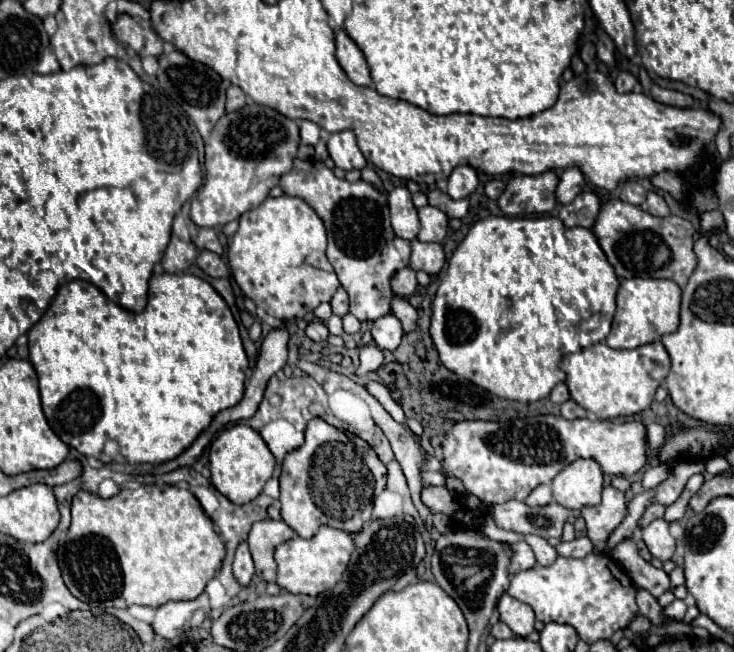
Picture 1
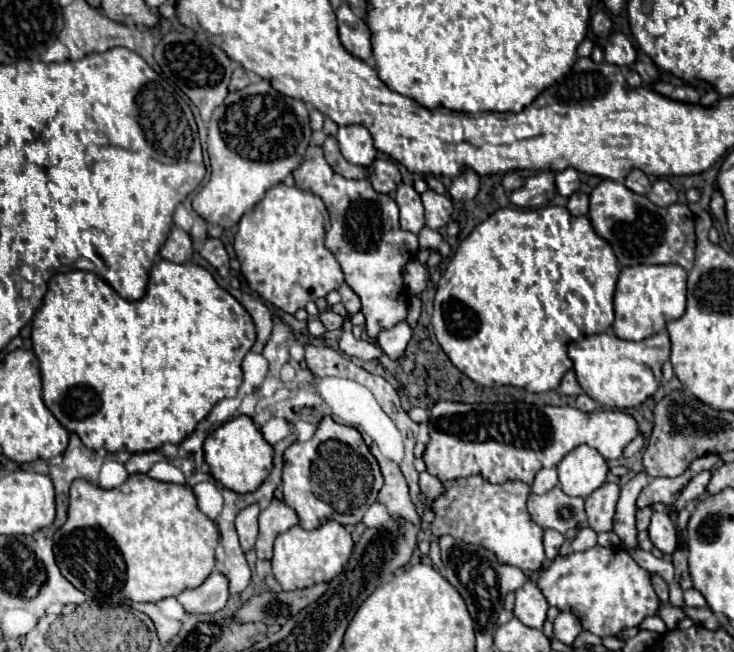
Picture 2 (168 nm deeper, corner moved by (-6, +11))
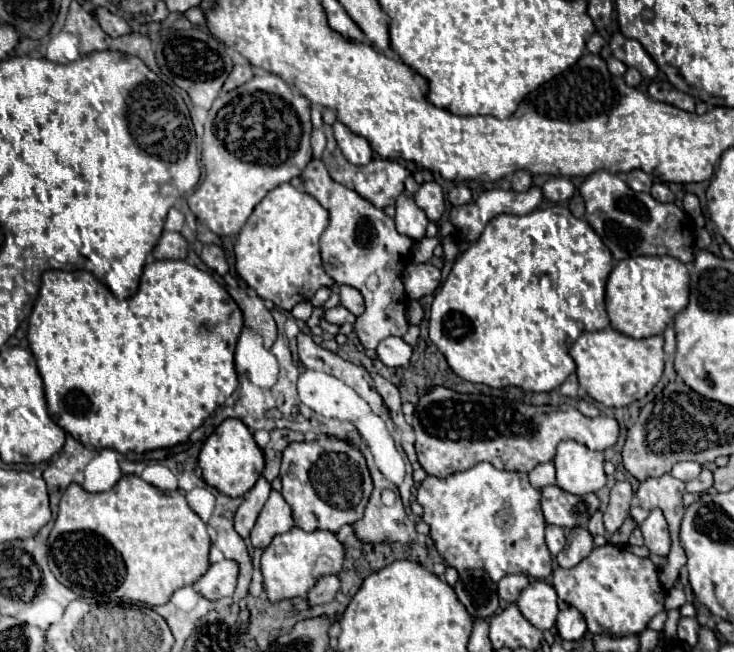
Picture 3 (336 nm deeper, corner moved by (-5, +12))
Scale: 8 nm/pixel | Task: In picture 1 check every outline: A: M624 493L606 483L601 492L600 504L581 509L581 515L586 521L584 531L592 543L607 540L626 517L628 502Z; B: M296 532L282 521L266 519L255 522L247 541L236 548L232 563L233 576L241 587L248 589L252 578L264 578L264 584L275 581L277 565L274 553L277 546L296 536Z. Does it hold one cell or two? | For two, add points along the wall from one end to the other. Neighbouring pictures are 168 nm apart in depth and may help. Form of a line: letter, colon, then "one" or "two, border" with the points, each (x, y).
A: one
B: two, border (247, 541), (252, 559), (256, 577)

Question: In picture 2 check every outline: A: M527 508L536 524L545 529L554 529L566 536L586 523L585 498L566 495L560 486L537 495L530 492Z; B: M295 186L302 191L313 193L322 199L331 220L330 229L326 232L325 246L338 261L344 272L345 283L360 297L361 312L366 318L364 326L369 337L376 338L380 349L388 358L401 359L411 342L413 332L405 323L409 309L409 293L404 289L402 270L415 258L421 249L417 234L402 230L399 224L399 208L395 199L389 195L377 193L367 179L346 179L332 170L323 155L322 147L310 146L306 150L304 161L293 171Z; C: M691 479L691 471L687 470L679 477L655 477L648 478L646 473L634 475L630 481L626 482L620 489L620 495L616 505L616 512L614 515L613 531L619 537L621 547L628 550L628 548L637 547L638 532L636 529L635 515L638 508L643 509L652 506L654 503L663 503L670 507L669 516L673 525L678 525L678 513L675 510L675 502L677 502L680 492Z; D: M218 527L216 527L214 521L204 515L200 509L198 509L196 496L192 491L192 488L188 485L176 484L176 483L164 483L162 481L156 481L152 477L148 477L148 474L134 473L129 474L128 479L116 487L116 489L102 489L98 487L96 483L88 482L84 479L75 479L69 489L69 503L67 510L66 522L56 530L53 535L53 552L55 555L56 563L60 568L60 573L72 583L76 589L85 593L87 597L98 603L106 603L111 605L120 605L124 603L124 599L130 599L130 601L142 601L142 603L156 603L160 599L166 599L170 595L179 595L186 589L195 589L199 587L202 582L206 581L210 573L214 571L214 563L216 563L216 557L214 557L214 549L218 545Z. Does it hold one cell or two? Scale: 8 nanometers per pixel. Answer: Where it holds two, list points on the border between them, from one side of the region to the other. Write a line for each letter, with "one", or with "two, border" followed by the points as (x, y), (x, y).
A: one
B: two, border (404, 322), (400, 321), (394, 326), (385, 328), (377, 338)
C: two, border (650, 479), (641, 488), (636, 497), (636, 504), (639, 507)
D: one

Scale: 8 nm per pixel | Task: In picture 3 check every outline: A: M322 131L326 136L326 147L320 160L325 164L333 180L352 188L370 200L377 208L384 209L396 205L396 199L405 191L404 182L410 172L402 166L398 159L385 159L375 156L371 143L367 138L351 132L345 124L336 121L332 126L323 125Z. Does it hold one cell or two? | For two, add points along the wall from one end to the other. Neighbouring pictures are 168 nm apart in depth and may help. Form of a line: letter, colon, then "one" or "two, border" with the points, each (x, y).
A: two, border (332, 126), (338, 148), (350, 163), (364, 164), (374, 155)

